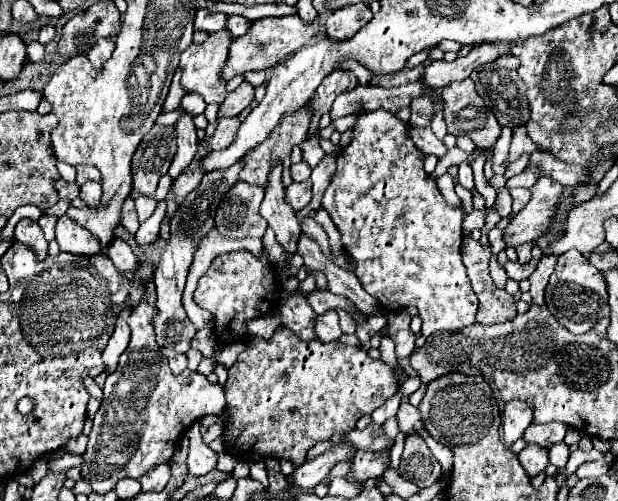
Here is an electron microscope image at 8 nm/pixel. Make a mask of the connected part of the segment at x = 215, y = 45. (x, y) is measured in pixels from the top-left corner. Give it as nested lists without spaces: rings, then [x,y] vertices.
[[[226,29],[210,33],[202,45],[190,45],[180,57],[182,87],[188,93],[198,93],[207,104],[221,105],[226,99],[226,83],[220,79],[228,57],[232,37]]]

